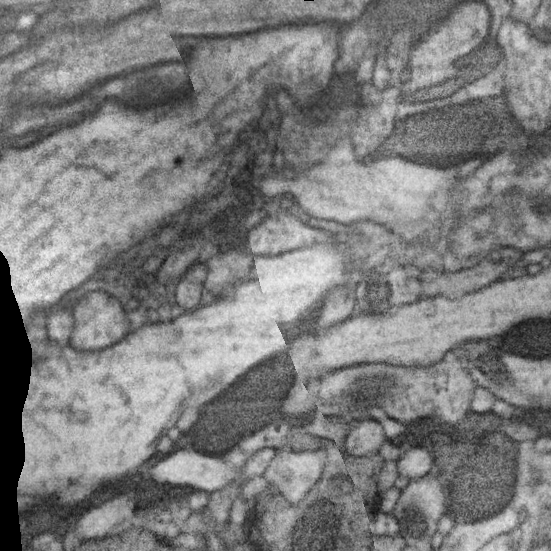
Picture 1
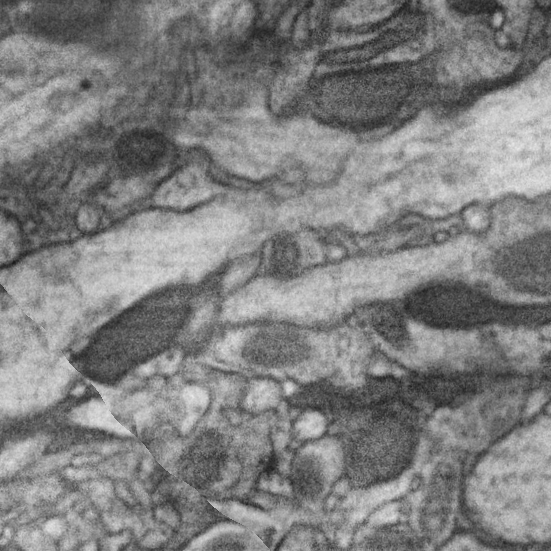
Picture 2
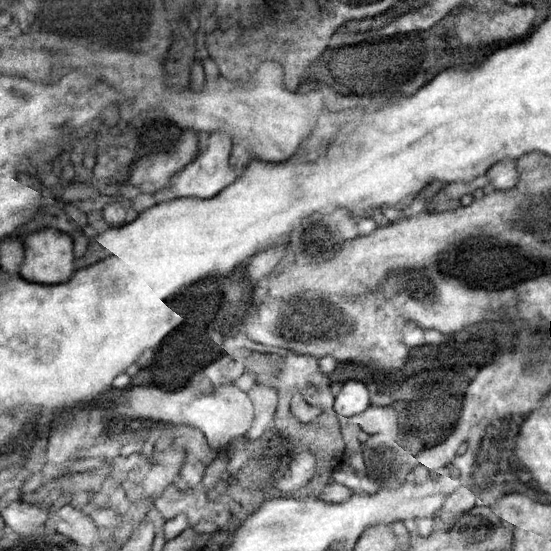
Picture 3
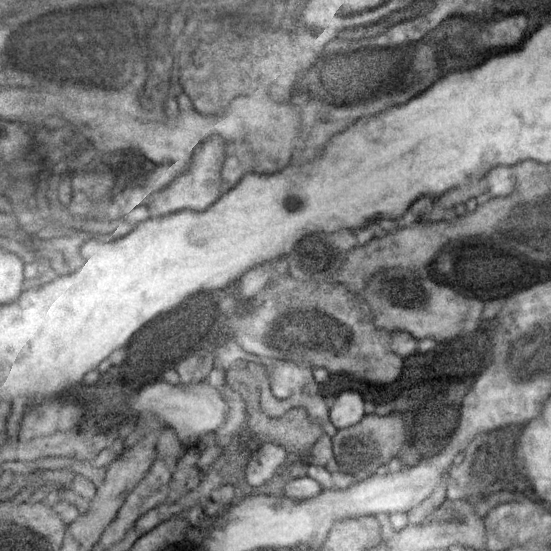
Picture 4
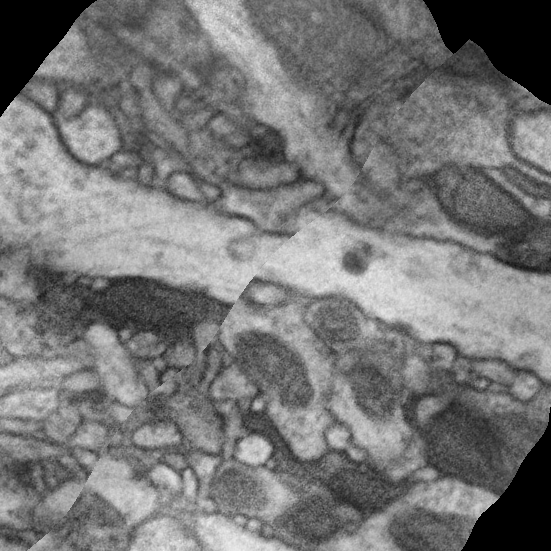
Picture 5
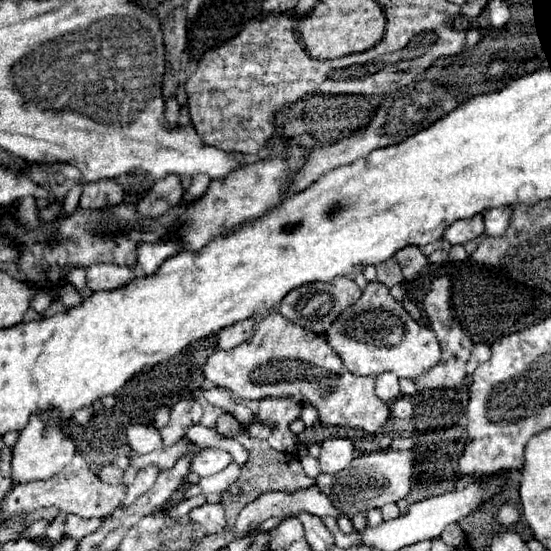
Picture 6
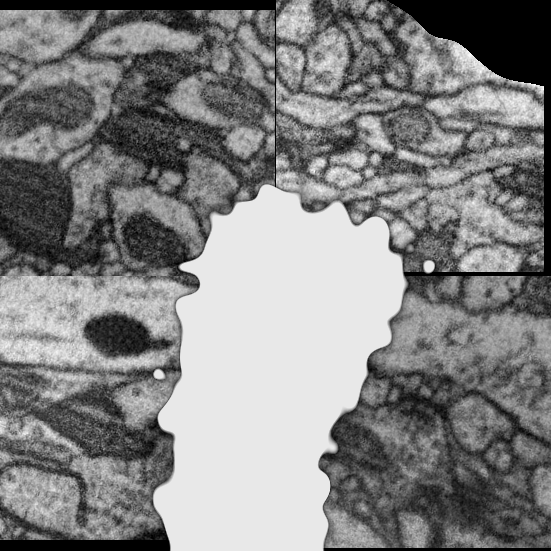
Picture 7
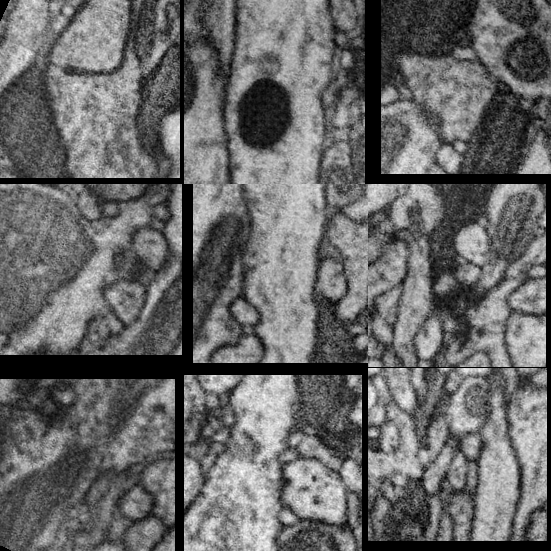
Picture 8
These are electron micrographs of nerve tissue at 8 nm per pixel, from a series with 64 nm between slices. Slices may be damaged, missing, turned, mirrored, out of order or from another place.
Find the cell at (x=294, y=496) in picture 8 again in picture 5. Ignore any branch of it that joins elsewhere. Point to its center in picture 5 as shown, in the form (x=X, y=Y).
(x=9, y=276)

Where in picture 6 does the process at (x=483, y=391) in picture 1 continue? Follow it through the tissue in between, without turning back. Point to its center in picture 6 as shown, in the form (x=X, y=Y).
(x=388, y=386)

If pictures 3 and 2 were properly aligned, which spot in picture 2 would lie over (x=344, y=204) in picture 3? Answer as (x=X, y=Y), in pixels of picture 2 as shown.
(x=318, y=230)

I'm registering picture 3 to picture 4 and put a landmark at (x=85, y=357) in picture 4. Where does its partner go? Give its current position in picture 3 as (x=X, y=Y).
(x=115, y=360)

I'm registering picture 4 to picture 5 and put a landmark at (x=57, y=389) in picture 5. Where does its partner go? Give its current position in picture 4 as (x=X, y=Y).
(x=158, y=463)

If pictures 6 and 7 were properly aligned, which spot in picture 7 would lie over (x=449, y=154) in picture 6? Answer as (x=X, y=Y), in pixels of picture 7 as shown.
(x=1, y=333)

